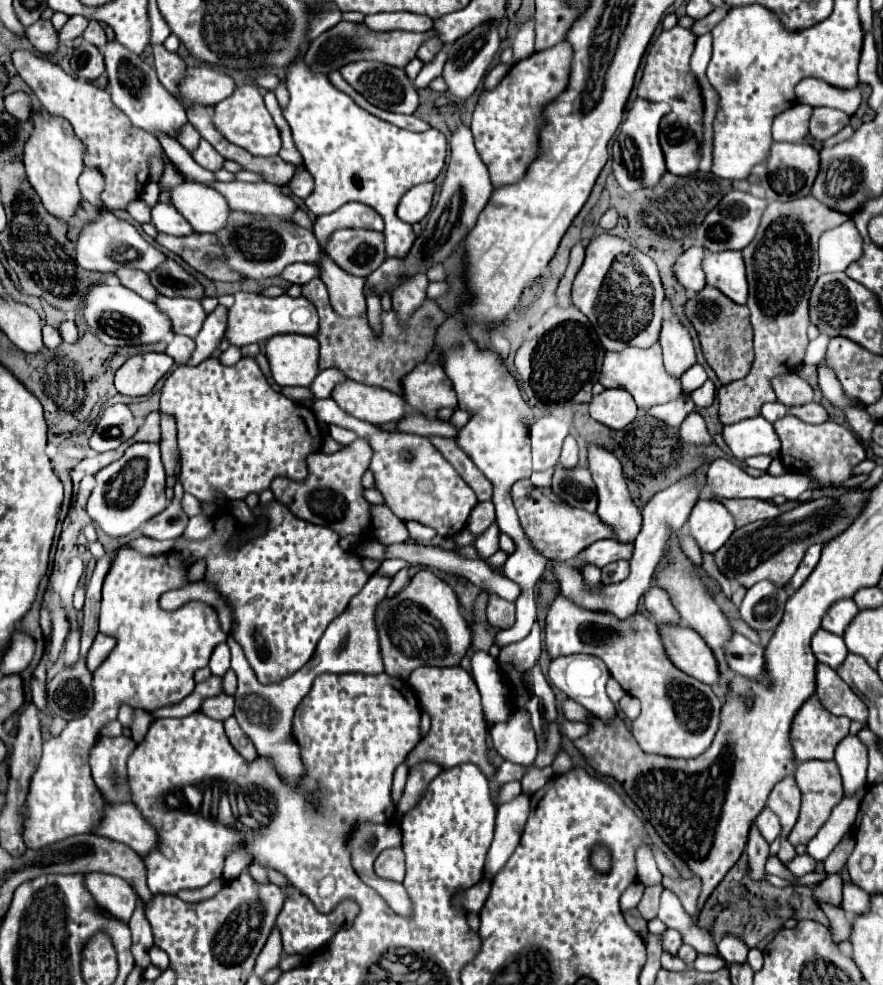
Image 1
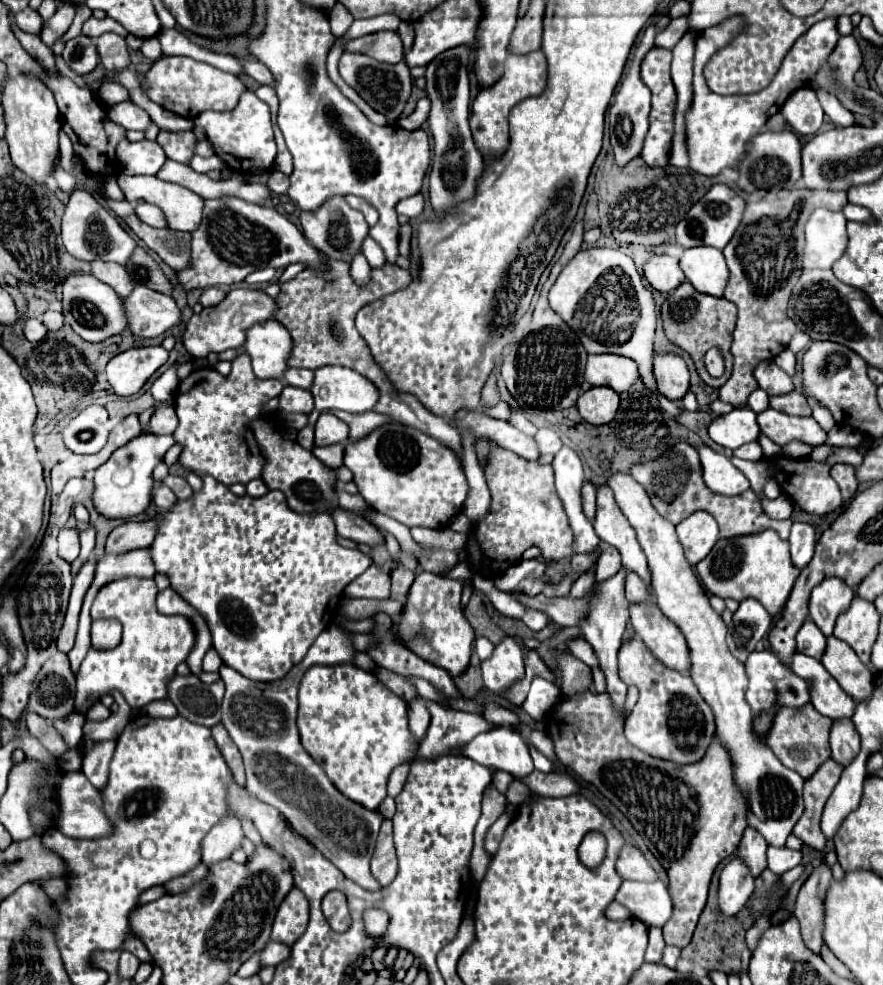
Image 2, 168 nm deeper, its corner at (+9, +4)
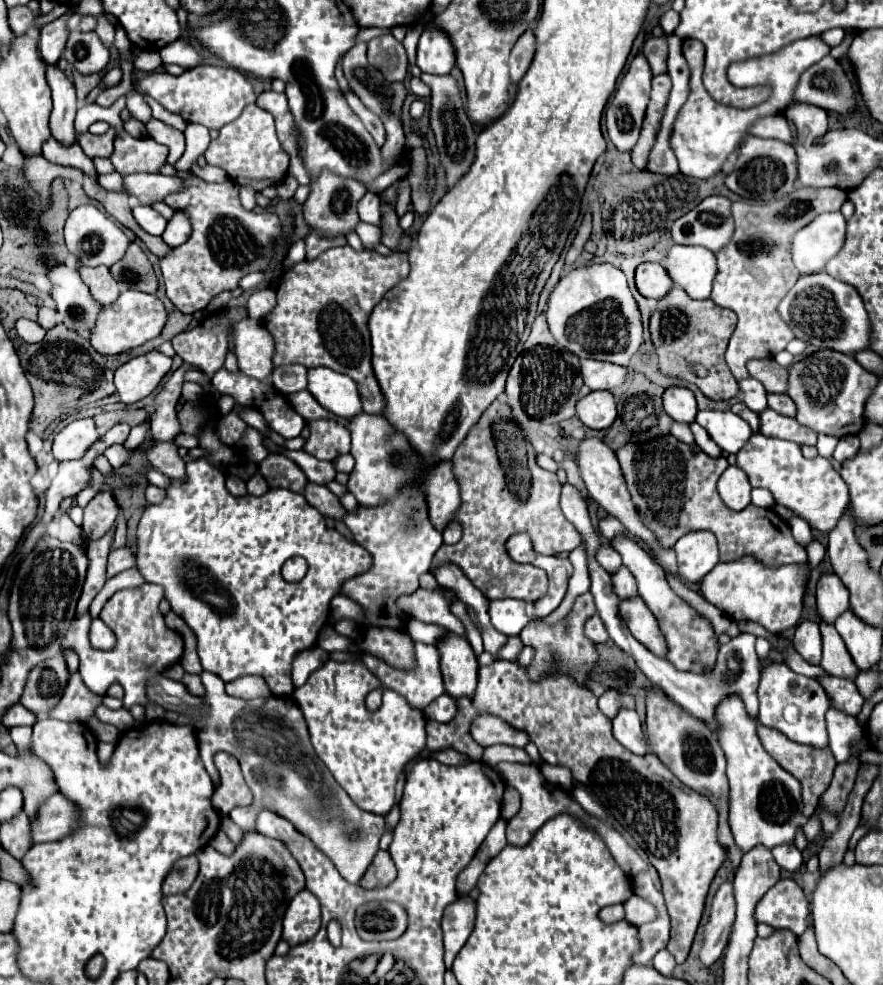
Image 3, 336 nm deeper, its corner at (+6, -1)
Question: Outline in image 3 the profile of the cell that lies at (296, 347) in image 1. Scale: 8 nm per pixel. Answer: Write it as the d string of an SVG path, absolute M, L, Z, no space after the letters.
M244 319L234 327L234 353L244 375L266 381L274 371L274 337L256 319Z

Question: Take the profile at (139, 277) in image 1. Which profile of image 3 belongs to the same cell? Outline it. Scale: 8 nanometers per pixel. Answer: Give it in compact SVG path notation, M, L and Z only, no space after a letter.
M100 265L100 267L80 267L78 271L80 271L80 277L84 279L84 283L90 287L96 301L100 301L102 305L110 305L118 299L120 285L116 283L116 279L112 277L108 267L104 267L104 265Z

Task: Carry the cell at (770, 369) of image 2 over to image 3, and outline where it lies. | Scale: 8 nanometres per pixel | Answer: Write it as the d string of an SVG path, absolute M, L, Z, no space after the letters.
M752 359L748 361L750 377L758 379L768 393L786 393L788 389L788 369L780 367L772 359Z

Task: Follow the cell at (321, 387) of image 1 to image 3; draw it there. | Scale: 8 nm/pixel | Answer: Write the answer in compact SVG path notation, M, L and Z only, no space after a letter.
M302 365L276 367L272 373L272 383L280 393L298 393L308 385L308 369Z

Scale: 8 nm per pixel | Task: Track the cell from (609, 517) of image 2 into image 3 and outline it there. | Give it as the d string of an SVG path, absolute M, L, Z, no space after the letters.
M616 535L614 539L610 539L610 545L622 555L622 565L628 567L630 573L636 577L640 597L644 599L644 603L650 607L650 611L658 619L658 625L660 625L660 629L668 641L668 661L682 671L690 671L692 661L698 661L700 665L694 667L696 673L702 671L702 665L714 667L718 641L716 641L716 635L712 631L710 621L704 619L702 615L698 615L684 599L680 599L670 589L666 575L664 575L664 569L656 567L656 563L652 563L650 555L642 547L638 547L638 543L632 543L632 539L626 535Z

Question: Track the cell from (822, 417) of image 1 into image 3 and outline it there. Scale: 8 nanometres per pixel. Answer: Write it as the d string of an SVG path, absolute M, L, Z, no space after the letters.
M782 393L782 395L768 395L768 407L770 409L776 409L778 413L782 413L782 415L788 415L788 417L794 417L796 415L796 403L786 395L786 393Z

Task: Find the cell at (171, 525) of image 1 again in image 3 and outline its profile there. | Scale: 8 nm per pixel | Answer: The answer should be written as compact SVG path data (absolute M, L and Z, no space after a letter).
M120 547L120 549L112 549L108 555L108 577L114 577L120 571L126 571L130 567L136 565L136 555L130 547Z

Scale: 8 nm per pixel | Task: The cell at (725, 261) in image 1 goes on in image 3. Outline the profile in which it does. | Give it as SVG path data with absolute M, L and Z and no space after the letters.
M674 245L668 251L668 257L664 261L664 267L668 275L672 277L674 285L682 287L688 291L692 299L710 299L712 295L712 283L718 275L718 265L716 265L716 255L704 247L686 247L686 245Z

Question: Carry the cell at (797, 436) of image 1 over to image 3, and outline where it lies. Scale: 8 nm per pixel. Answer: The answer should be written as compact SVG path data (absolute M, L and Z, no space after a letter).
M772 409L760 413L760 433L766 437L788 439L800 445L816 445L816 433L810 427L802 427L796 419L784 417Z

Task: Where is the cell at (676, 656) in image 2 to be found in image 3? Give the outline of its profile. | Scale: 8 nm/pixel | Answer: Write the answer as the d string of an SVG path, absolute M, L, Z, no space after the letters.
M640 597L624 599L620 603L620 613L628 623L632 635L640 643L644 643L644 647L648 647L658 657L668 655L668 643L664 641L664 633L660 631L660 625L656 623L652 611L648 611L648 605Z

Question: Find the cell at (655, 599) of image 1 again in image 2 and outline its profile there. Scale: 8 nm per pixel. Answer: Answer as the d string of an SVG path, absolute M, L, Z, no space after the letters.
M627 572L627 576L625 576L625 598L633 604L645 602L647 598L651 598L647 584L635 572Z

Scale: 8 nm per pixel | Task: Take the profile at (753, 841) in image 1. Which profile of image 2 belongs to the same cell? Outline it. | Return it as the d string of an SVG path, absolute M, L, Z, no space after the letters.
M733 858L719 878L719 908L725 916L735 916L753 894L753 878L741 858Z

